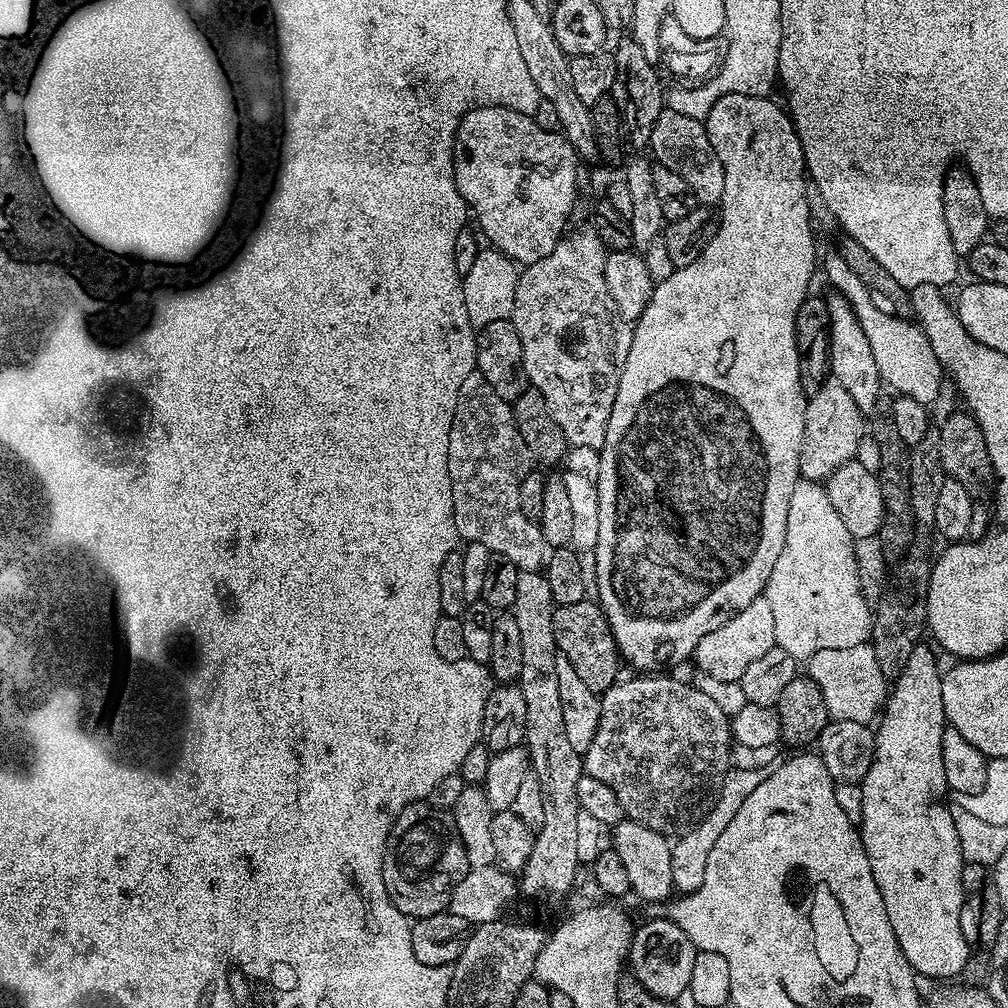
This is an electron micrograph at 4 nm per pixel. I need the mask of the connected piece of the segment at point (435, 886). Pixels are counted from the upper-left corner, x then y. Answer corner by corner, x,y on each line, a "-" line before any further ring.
417,802
414,804
407,804
402,810
402,814
398,814
398,818
392,821
392,829
388,835
388,841
384,847
384,861
382,862
382,878
386,882
386,890
388,891
388,897
390,902
394,902
394,906
398,906
398,910
402,910
402,914
409,918
415,918
421,920
426,918
430,914
438,914
439,912
445,911
448,904
452,900
452,890
455,888
458,882
462,882
462,878
470,871
470,865
466,858
466,850
464,849
464,843
462,838
458,834
456,829
456,822
452,819
451,811
436,808
433,804
427,802

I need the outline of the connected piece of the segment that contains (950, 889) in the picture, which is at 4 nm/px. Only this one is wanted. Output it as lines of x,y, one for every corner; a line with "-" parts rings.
917,644
914,654
910,654
906,666
900,672
899,681
891,685
886,697
878,720
880,729
877,727
874,732
872,764
864,779
859,782
864,817
858,827
866,858
870,858
874,882
878,882
878,890
884,899
886,918
890,918
894,938
898,938
898,946
906,962
910,962
917,977
929,976
936,980
932,982
948,982
959,977
970,955
960,925
964,905
962,870
965,861
951,817
950,804
946,799
949,786
942,762
942,734
946,727
940,681
942,668
936,665
936,656
926,644

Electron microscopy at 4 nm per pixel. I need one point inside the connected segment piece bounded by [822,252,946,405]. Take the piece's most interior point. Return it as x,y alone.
906,361

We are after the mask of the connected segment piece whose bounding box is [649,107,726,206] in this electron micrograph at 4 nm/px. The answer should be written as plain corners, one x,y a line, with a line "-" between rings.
665,107
654,122
649,145
656,164
666,166
674,170
674,174
682,174
682,178
686,178
690,190
696,196
697,205
719,205
722,189
726,186
726,174
722,170
722,162
718,162
718,154
714,154
714,146
710,146
703,119

